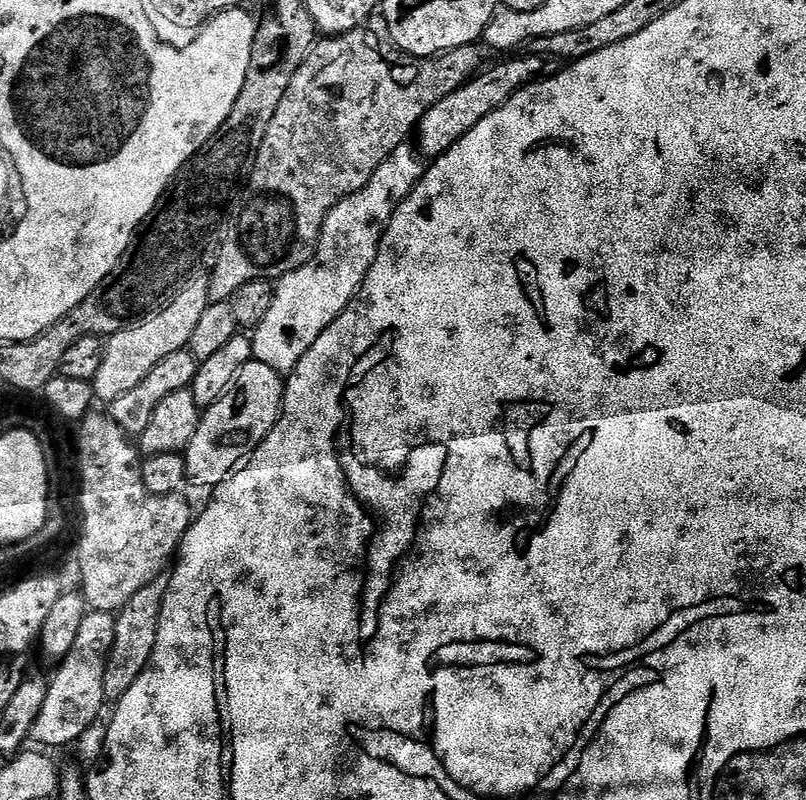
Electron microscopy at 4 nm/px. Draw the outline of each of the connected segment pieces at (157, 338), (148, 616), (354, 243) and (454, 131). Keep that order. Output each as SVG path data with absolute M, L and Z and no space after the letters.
M197 274L165 308L159 308L154 315L136 324L129 324L118 330L118 334L107 337L104 340L102 366L91 381L97 401L111 402L122 398L122 394L134 390L134 386L138 386L138 382L142 382L142 378L146 378L146 374L150 374L150 370L162 362L162 358L185 351L198 327L198 321L202 319L202 310L208 306L208 276Z
M167 575L154 578L154 582L150 582L150 586L142 586L142 590L138 590L138 594L134 594L134 598L130 598L130 602L126 602L126 606L120 609L116 616L114 646L108 655L106 674L102 678L105 701L118 702L122 694L126 694L130 686L138 682L142 670L146 670L150 662L150 654L154 654L154 642L158 634L158 622L167 589Z
M408 142L400 144L398 150L390 153L382 162L382 166L374 170L370 182L366 182L362 190L350 194L345 200L339 200L333 206L320 231L315 257L308 263L298 266L298 270L281 276L275 281L270 310L266 310L266 318L262 318L262 322L250 336L254 360L270 366L270 370L281 374L294 371L298 362L302 362L302 354L306 354L306 350L310 350L310 346L318 342L318 334L322 334L322 330L326 330L330 322L340 317L342 310L346 310L346 306L356 297L356 293L360 291L360 285L363 284L378 254L380 235L386 230L390 218L396 212L396 207L407 198L419 180L424 177L425 165L417 149L413 145L411 148L410 145L411 143Z
M531 54L520 56L517 60L508 59L512 58L501 59L504 61L494 65L493 68L485 67L471 80L467 80L461 88L454 90L454 94L446 94L442 102L430 106L430 110L424 112L418 125L418 136L420 132L418 152L421 157L435 158L446 154L446 150L450 150L454 142L470 134L470 130L474 130L474 126L478 126L478 122L482 122L486 114L498 110L498 106L506 103L515 92L522 90L528 84L555 76L562 67L561 61Z

